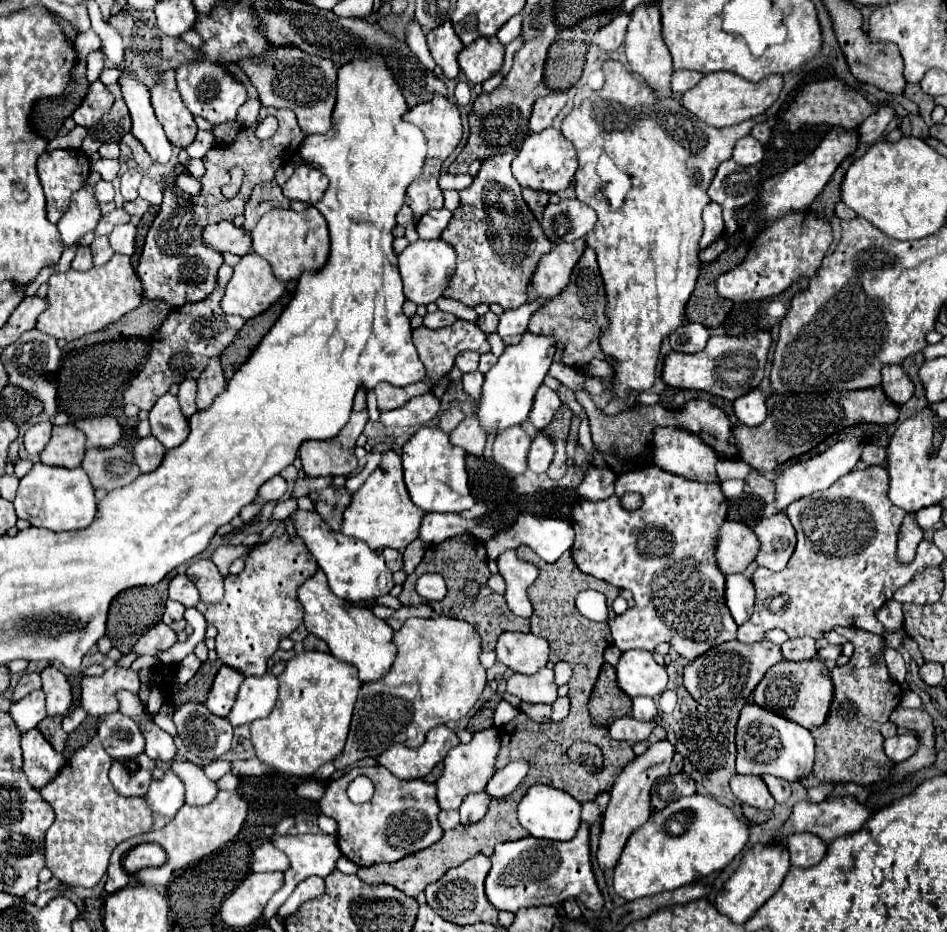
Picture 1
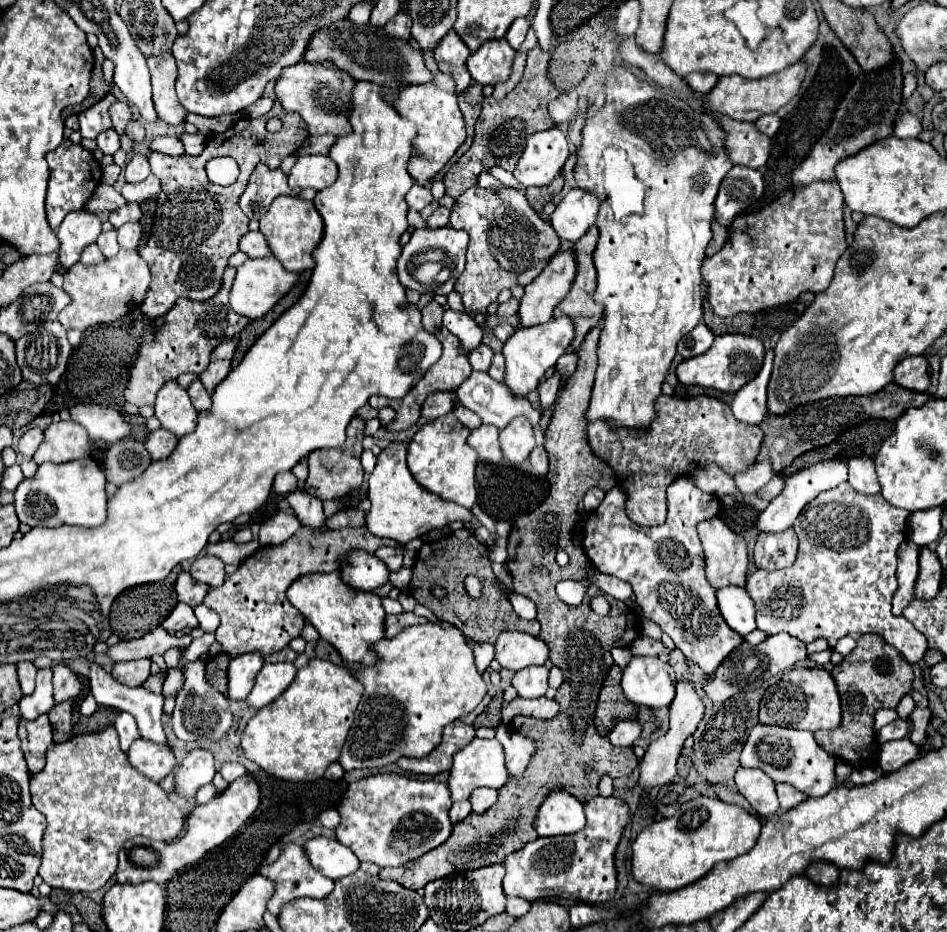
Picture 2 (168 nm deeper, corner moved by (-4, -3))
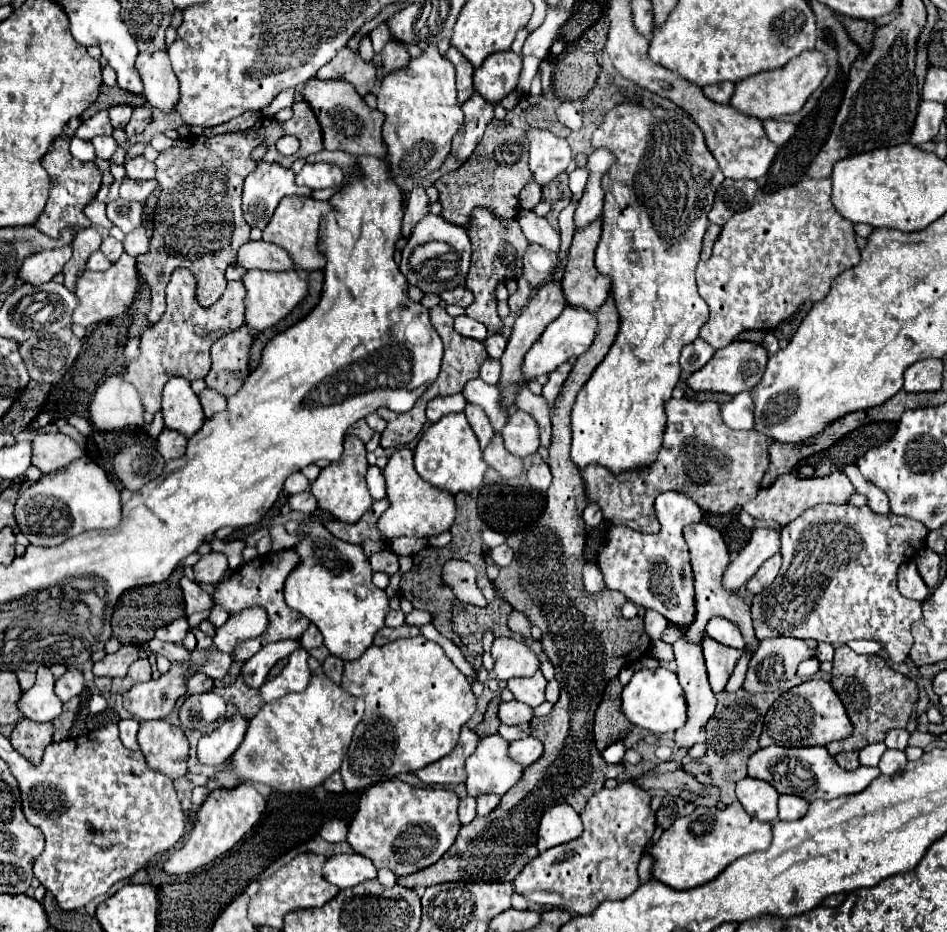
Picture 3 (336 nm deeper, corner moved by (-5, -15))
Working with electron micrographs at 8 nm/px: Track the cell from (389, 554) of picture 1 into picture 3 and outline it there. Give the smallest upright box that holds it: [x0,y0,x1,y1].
[370,551,398,575]

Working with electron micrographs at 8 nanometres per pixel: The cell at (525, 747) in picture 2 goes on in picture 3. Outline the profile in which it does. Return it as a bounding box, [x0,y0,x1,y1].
[510,737,542,767]

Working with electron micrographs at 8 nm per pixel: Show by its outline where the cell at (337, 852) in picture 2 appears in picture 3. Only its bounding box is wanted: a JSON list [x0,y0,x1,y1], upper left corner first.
[322,853,378,889]

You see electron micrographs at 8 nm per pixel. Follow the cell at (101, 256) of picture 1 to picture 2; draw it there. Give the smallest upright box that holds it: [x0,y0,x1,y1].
[97,231,119,259]

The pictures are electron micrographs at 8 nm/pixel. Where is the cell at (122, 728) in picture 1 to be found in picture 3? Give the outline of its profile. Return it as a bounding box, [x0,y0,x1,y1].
[118,719,140,749]

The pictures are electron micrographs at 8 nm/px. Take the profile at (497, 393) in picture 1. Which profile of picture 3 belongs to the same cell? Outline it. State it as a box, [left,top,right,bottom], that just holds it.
[524,305,598,381]

